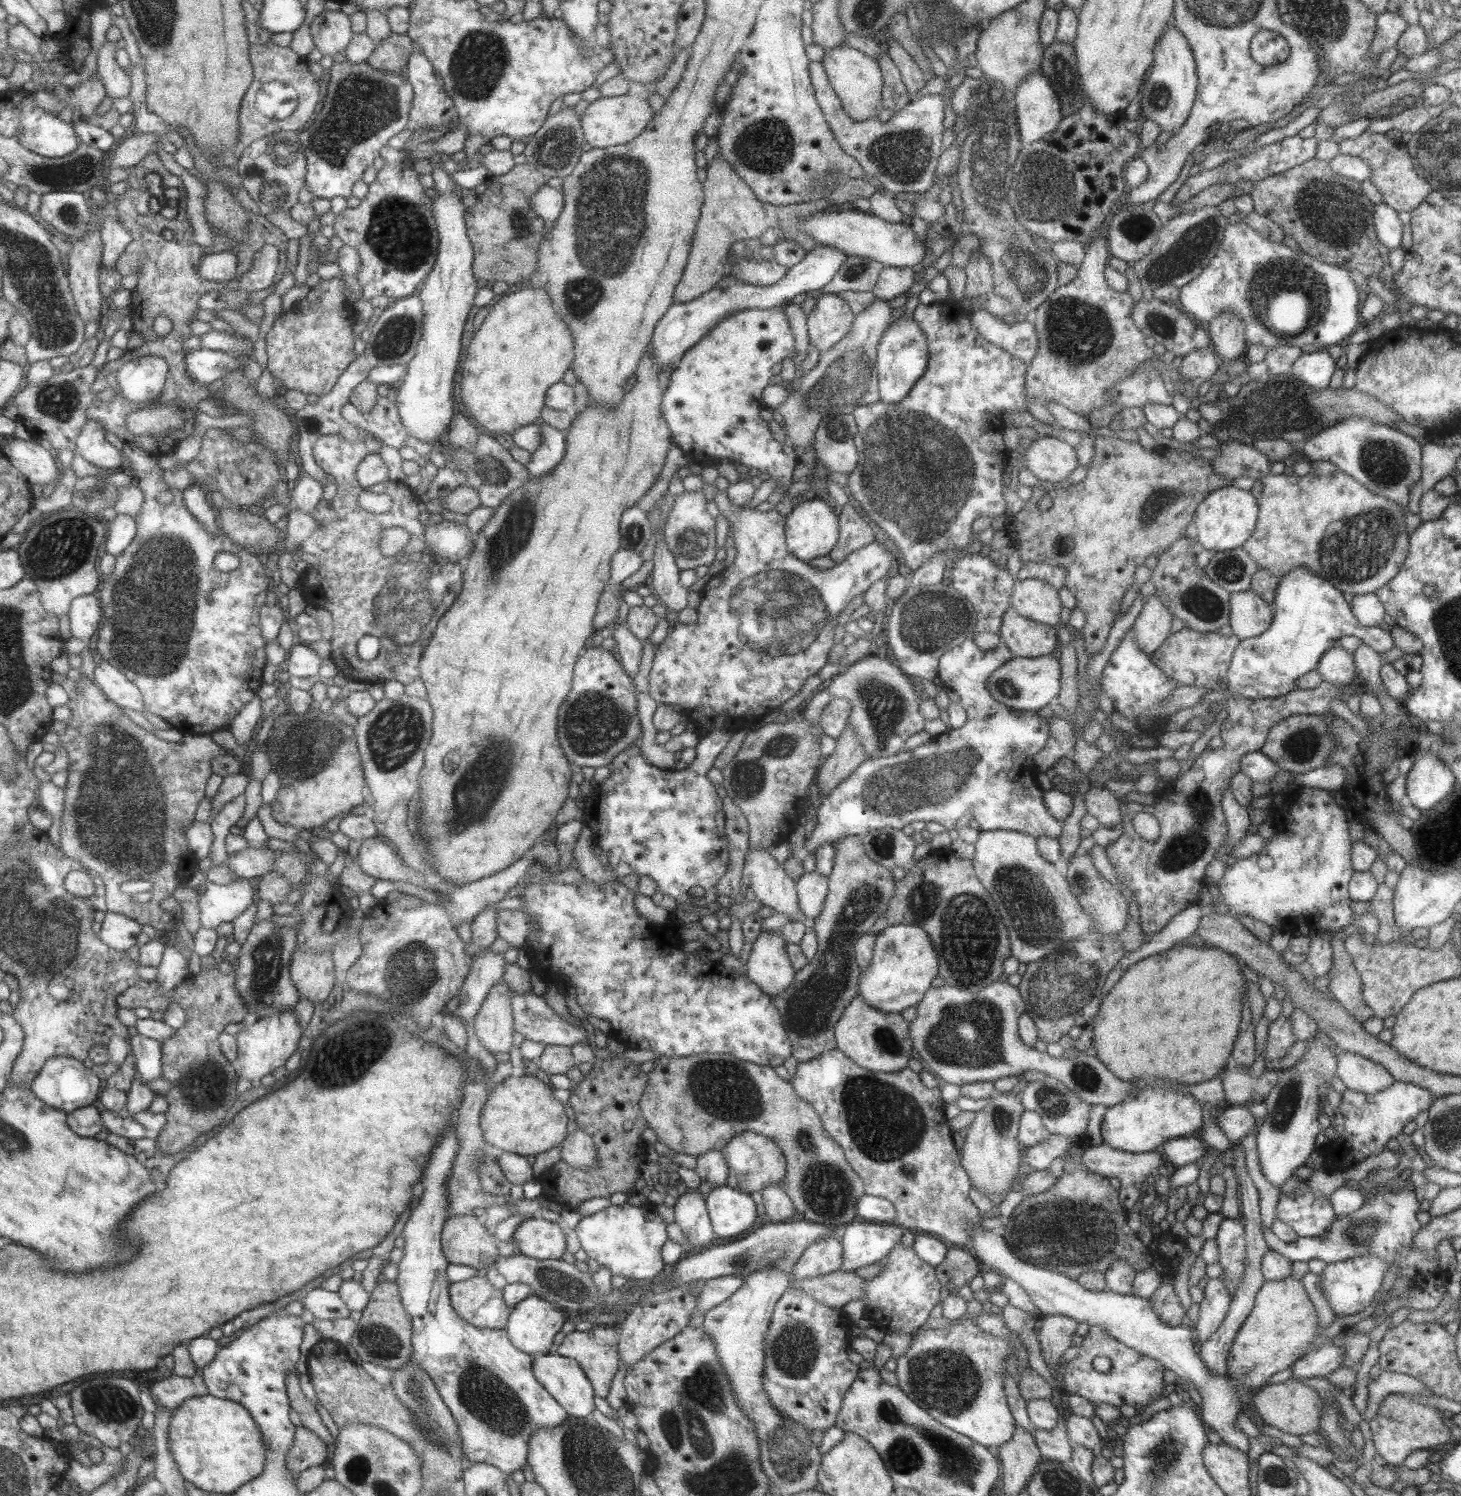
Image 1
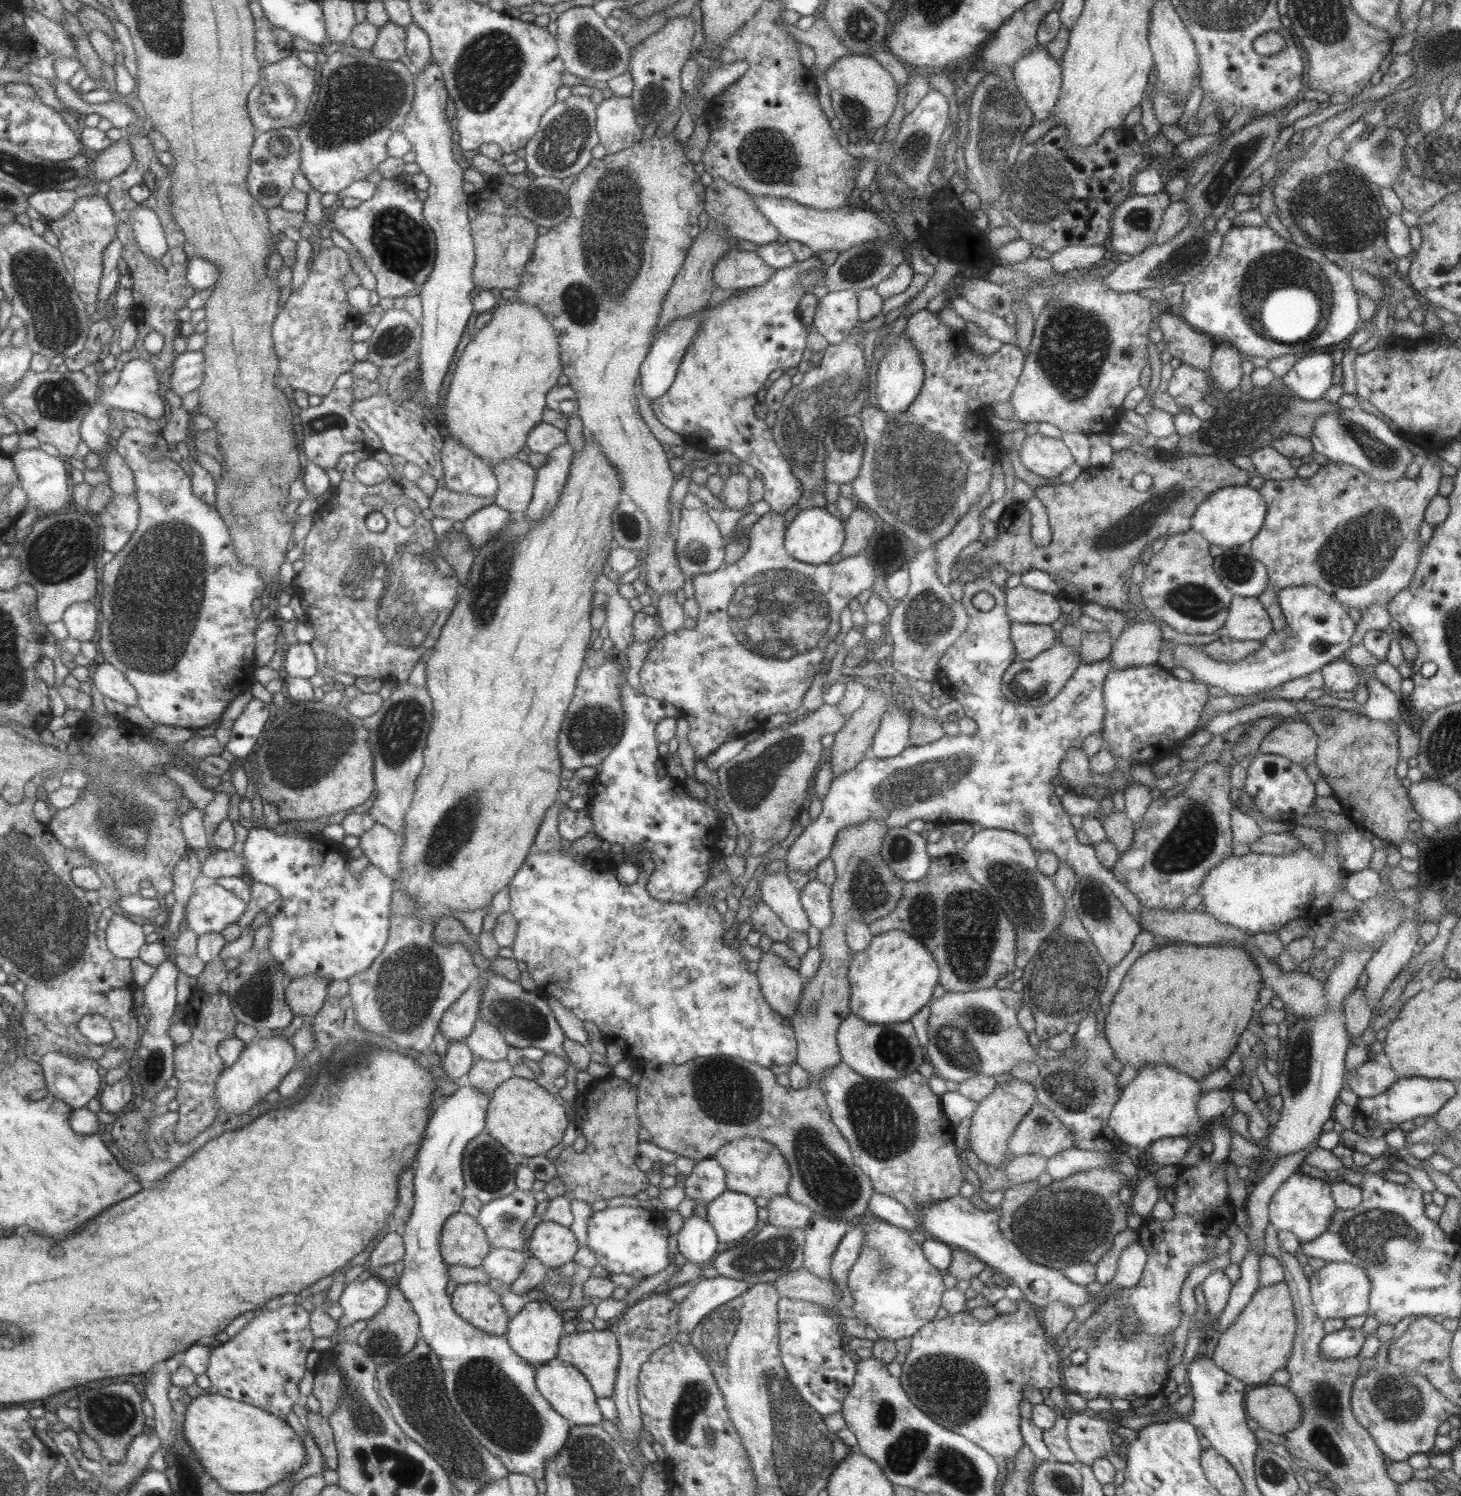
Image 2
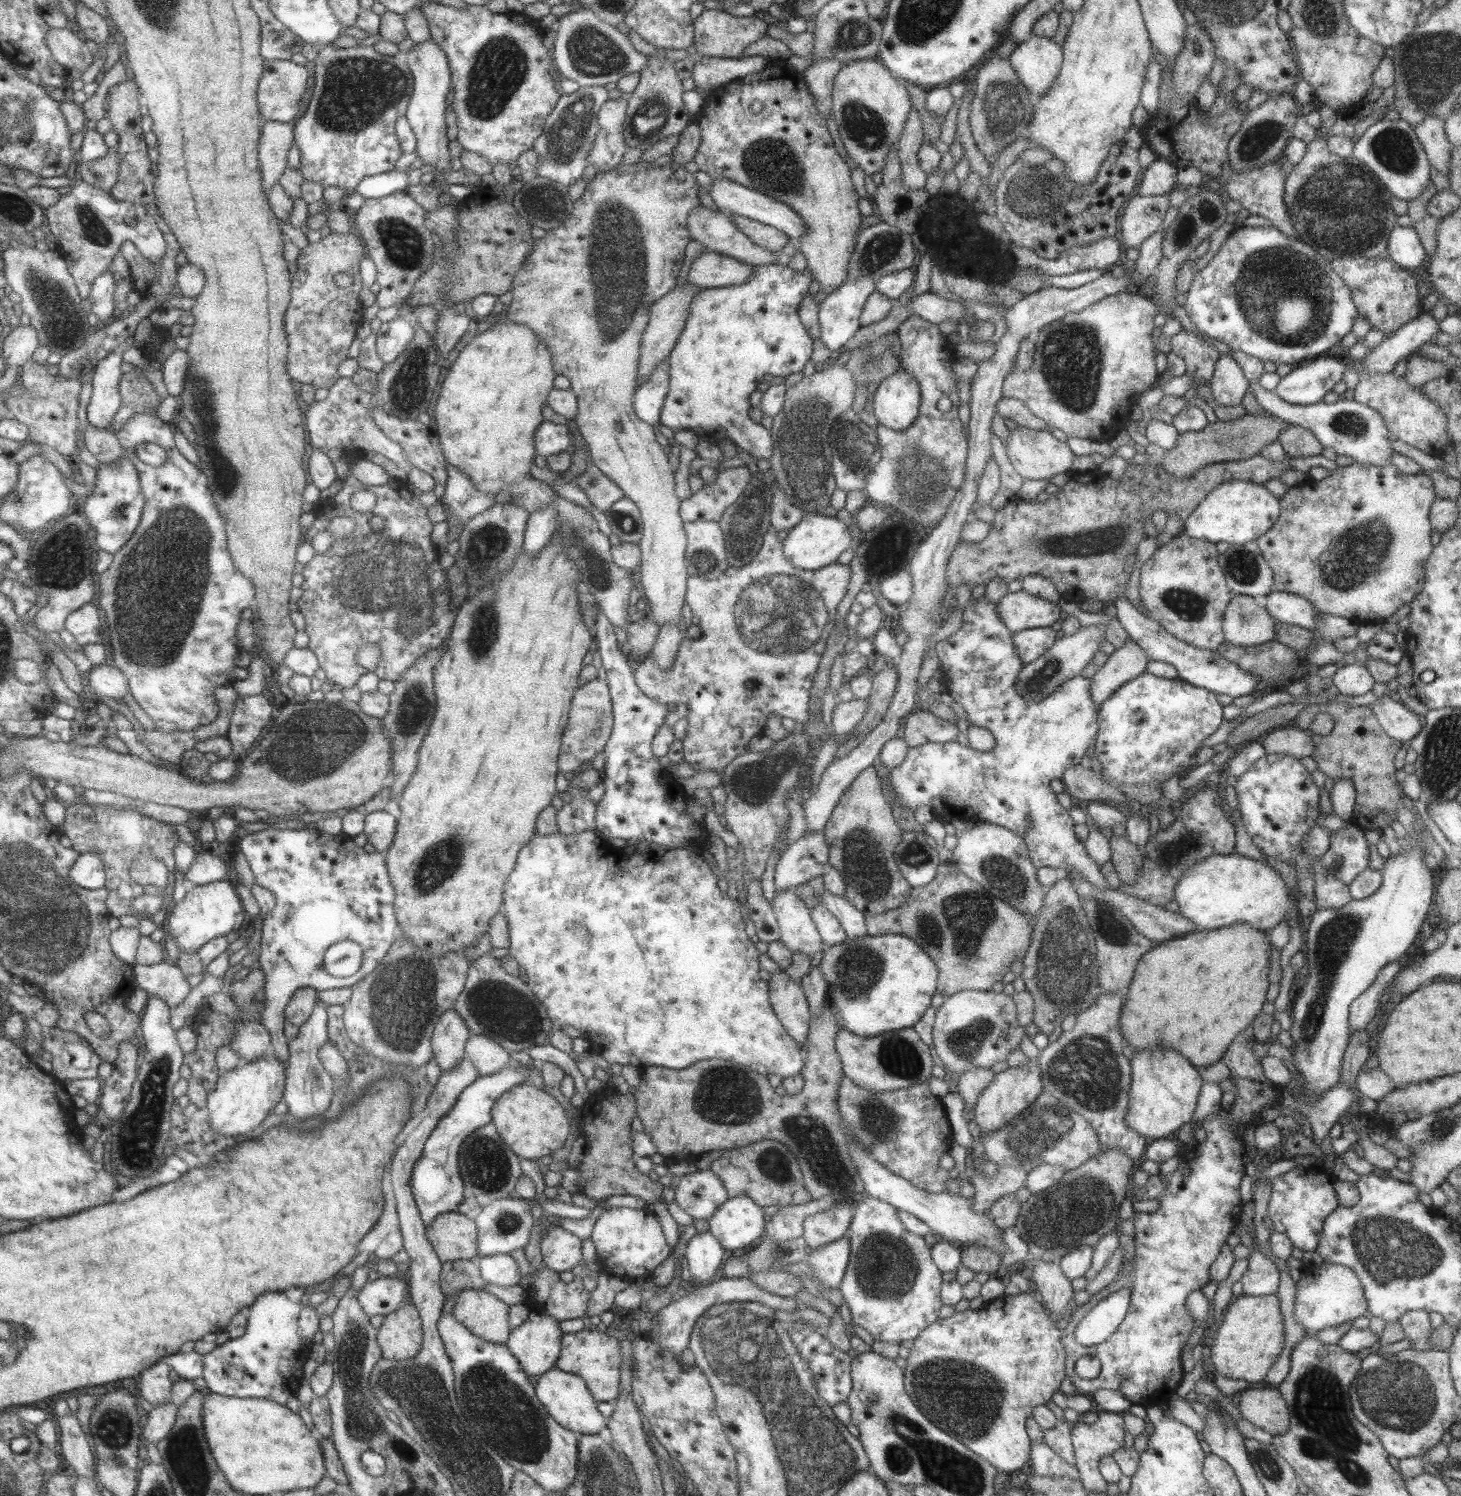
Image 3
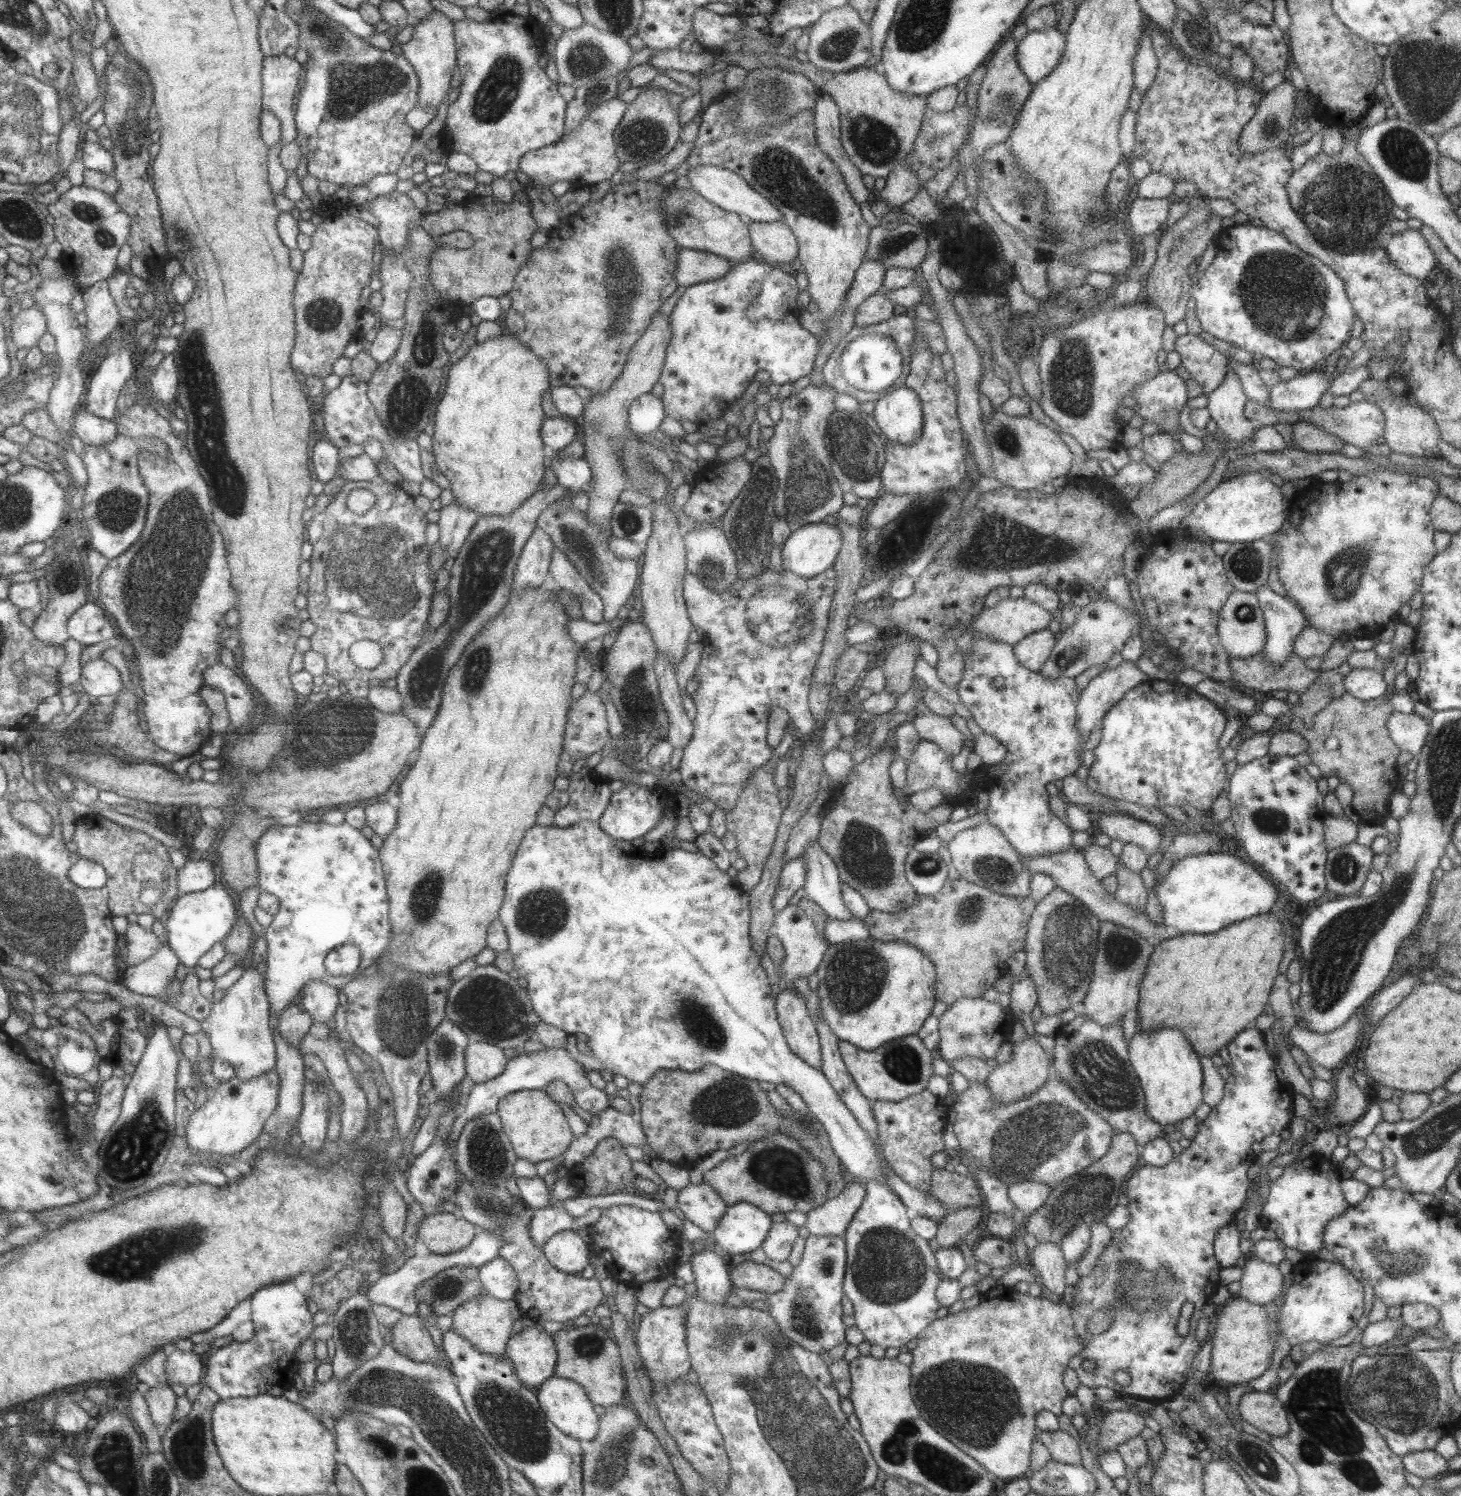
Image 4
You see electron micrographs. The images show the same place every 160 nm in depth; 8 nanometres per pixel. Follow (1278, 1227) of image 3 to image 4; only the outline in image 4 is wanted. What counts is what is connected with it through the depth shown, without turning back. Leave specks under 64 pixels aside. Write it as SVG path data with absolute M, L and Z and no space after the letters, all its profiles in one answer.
M1312 1154L1305 1158L1300 1158L1296 1155L1296 1159L1284 1167L1283 1174L1270 1181L1270 1189L1260 1211L1259 1226L1273 1230L1276 1238L1285 1247L1295 1248L1295 1250L1305 1254L1319 1250L1323 1246L1322 1232L1325 1230L1326 1224L1334 1216L1341 1215L1349 1206L1340 1189L1337 1168L1338 1166L1331 1160L1319 1155Z

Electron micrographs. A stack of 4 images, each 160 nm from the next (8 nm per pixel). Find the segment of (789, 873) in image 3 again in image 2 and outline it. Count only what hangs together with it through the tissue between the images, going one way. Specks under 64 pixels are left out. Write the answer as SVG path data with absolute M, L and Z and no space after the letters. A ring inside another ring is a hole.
M974 574L974 581L962 586L960 600L967 611L969 624L963 634L957 638L938 658L938 671L935 681L950 699L959 702L965 716L975 721L977 728L972 735L958 735L955 738L944 737L940 741L920 745L906 746L897 756L880 759L865 755L851 770L836 776L830 782L827 793L822 799L822 809L815 821L809 822L799 836L788 846L783 861L786 870L806 872L814 869L821 860L827 858L832 849L835 835L842 828L859 826L864 820L878 818L888 828L905 827L911 820L923 820L934 824L966 825L978 822L982 828L1009 830L1027 838L1030 845L1039 851L1049 851L1059 862L1063 861L1071 867L1076 877L1085 877L1101 881L1109 888L1123 909L1139 925L1141 904L1120 883L1115 875L1106 869L1096 857L1094 847L1082 845L1075 837L1075 829L1070 823L1070 816L1063 810L1060 799L1053 793L1053 785L1049 780L1058 775L1058 764L1071 747L1080 747L1082 740L1092 732L1102 728L1105 706L1103 706L1102 684L1110 669L1109 655L1094 663L1080 662L1073 674L1065 681L1058 694L1039 708L1028 705L1017 705L1012 700L1003 698L1000 691L1000 680L1010 662L1016 659L1013 643L1010 639L1010 620L1006 613L1005 587L995 585L989 577L982 578ZM976 592L988 592L994 598L994 606L985 612L971 605L971 597Z

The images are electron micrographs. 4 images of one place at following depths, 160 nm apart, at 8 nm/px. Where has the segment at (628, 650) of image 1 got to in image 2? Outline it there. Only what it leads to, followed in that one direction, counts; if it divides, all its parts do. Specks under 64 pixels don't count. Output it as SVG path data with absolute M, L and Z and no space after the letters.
M600 574L596 578L595 588L605 586L607 586L606 595L608 597L605 603L606 619L604 625L607 627L607 636L613 643L613 654L624 659L625 650L634 641L632 620L635 612L628 605L628 600L617 592L618 583L609 583L609 579Z

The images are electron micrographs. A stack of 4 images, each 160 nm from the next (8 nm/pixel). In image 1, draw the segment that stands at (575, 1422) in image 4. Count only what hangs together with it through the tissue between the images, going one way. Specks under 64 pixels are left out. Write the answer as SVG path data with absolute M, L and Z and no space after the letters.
M557 1353L537 1354L532 1357L532 1373L535 1380L563 1408L566 1415L574 1418L587 1418L592 1415L595 1408L594 1391L576 1360L559 1356Z

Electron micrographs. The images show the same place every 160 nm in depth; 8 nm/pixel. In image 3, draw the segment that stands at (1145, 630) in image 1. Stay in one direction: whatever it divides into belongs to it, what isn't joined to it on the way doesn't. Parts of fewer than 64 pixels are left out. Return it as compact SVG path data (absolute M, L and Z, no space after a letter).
M1125 639L1118 649L1107 656L1103 666L1089 678L1093 704L1099 708L1116 688L1139 676L1148 663L1145 651L1131 639Z

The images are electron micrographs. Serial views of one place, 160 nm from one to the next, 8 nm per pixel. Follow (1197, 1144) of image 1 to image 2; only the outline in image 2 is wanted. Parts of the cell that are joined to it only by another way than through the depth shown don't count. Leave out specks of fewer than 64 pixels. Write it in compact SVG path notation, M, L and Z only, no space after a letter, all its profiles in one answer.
M1165 1137L1154 1140L1148 1151L1154 1167L1167 1164L1179 1166L1184 1163L1189 1146L1189 1140L1185 1137Z

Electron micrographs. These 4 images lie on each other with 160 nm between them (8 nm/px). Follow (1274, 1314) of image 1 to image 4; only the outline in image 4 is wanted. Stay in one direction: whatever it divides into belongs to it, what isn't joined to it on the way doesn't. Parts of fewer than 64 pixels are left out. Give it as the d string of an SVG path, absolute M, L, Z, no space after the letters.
M1239 1296L1230 1298L1220 1306L1220 1312L1215 1315L1214 1319L1215 1329L1210 1350L1210 1381L1212 1383L1228 1382L1235 1386L1249 1383L1269 1369L1271 1356L1273 1356L1273 1343L1269 1339L1267 1329L1267 1310L1265 1305L1249 1302Z

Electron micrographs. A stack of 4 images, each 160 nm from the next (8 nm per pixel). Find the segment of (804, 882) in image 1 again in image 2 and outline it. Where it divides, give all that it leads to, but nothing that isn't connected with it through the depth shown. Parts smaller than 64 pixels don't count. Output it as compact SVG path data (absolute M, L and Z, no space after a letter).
M817 879L808 880L800 891L799 903L810 926L819 932L827 928L831 922L830 901L830 887Z

